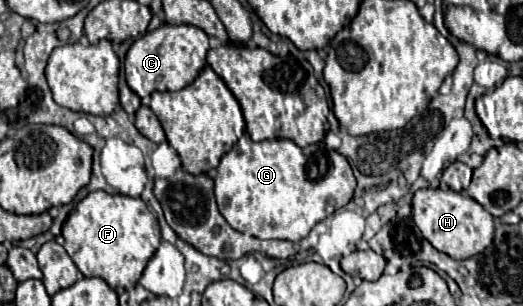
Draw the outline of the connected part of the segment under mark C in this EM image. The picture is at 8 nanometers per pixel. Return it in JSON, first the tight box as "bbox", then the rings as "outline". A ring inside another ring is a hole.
{"bbox":[124,24,208,102],"outline":[[[162,24],[160,28],[146,32],[130,46],[124,62],[126,82],[144,102],[148,102],[154,90],[182,90],[190,82],[194,82],[194,78],[206,66],[208,48],[208,34],[202,28],[190,24]]]}

